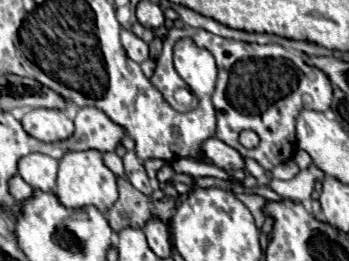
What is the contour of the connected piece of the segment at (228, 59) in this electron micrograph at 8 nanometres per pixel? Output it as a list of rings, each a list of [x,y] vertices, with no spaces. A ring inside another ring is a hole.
[[[172,27],[164,39],[164,49],[160,57],[156,59],[156,69],[150,81],[162,93],[162,97],[170,103],[170,107],[176,109],[178,113],[186,109],[174,101],[172,93],[174,89],[184,87],[184,85],[182,85],[182,77],[176,73],[174,63],[172,63],[172,47],[178,39],[184,39],[184,37],[192,39],[198,47],[208,49],[214,55],[216,65],[218,65],[218,81],[216,81],[216,91],[212,95],[212,103],[216,109],[216,137],[224,141],[226,145],[234,147],[240,155],[258,161],[264,169],[272,169],[292,159],[296,151],[294,125],[296,125],[298,113],[302,109],[314,109],[314,111],[330,109],[332,85],[328,83],[328,77],[320,69],[306,65],[304,55],[286,51],[282,45],[242,43],[242,41],[218,37],[206,29]],[[242,129],[256,131],[260,137],[260,145],[254,149],[244,149],[238,143],[238,135]]]

